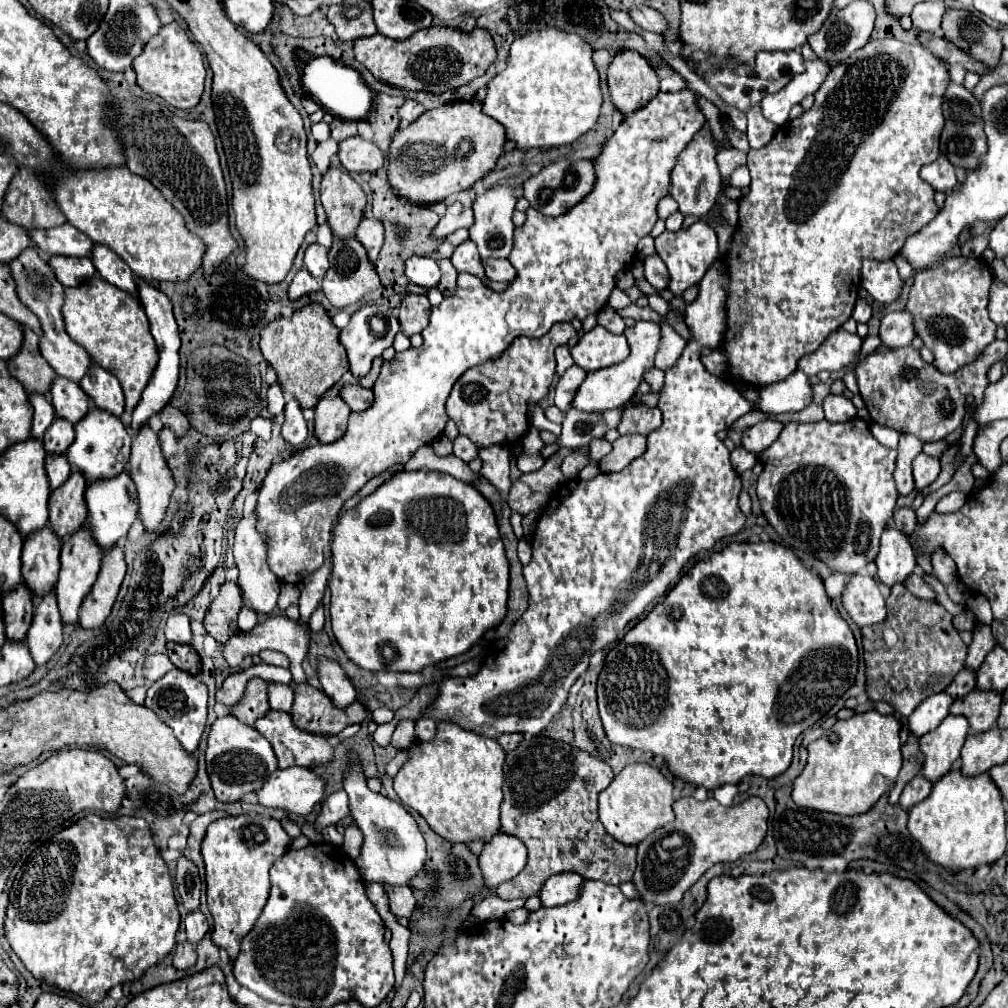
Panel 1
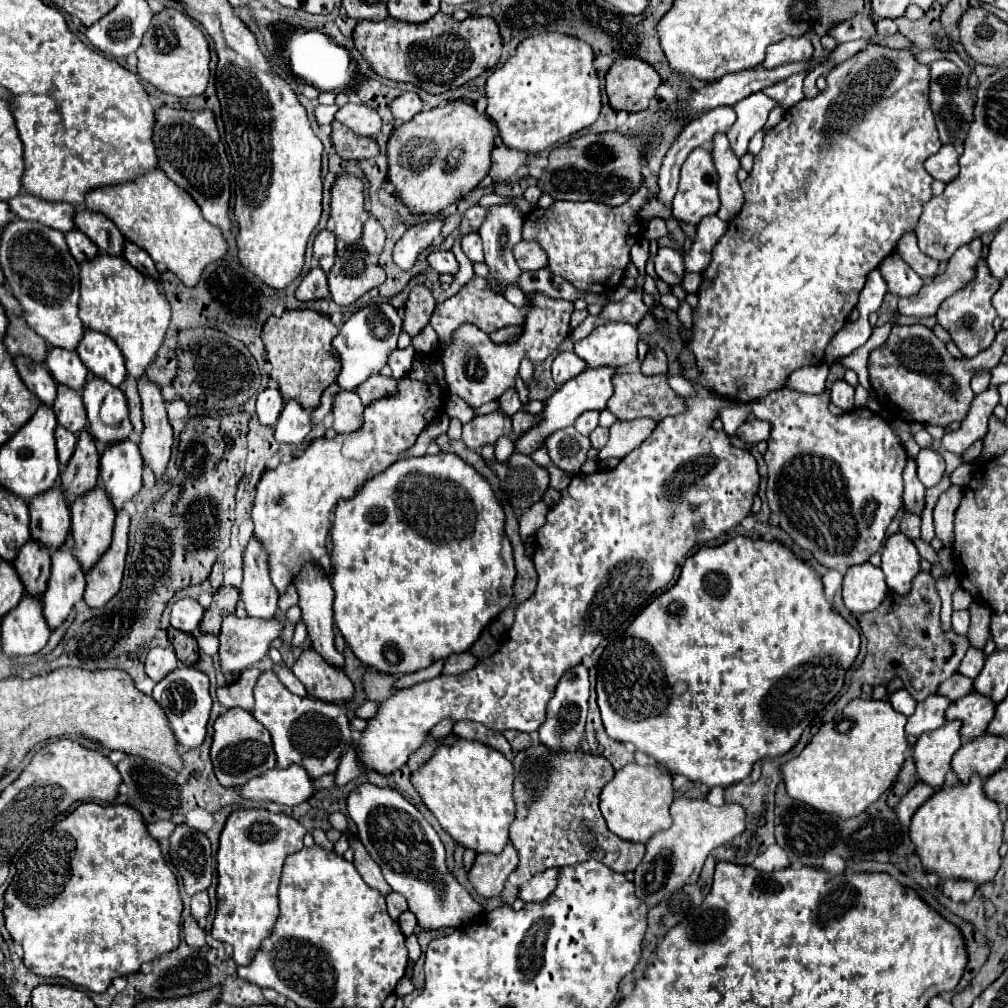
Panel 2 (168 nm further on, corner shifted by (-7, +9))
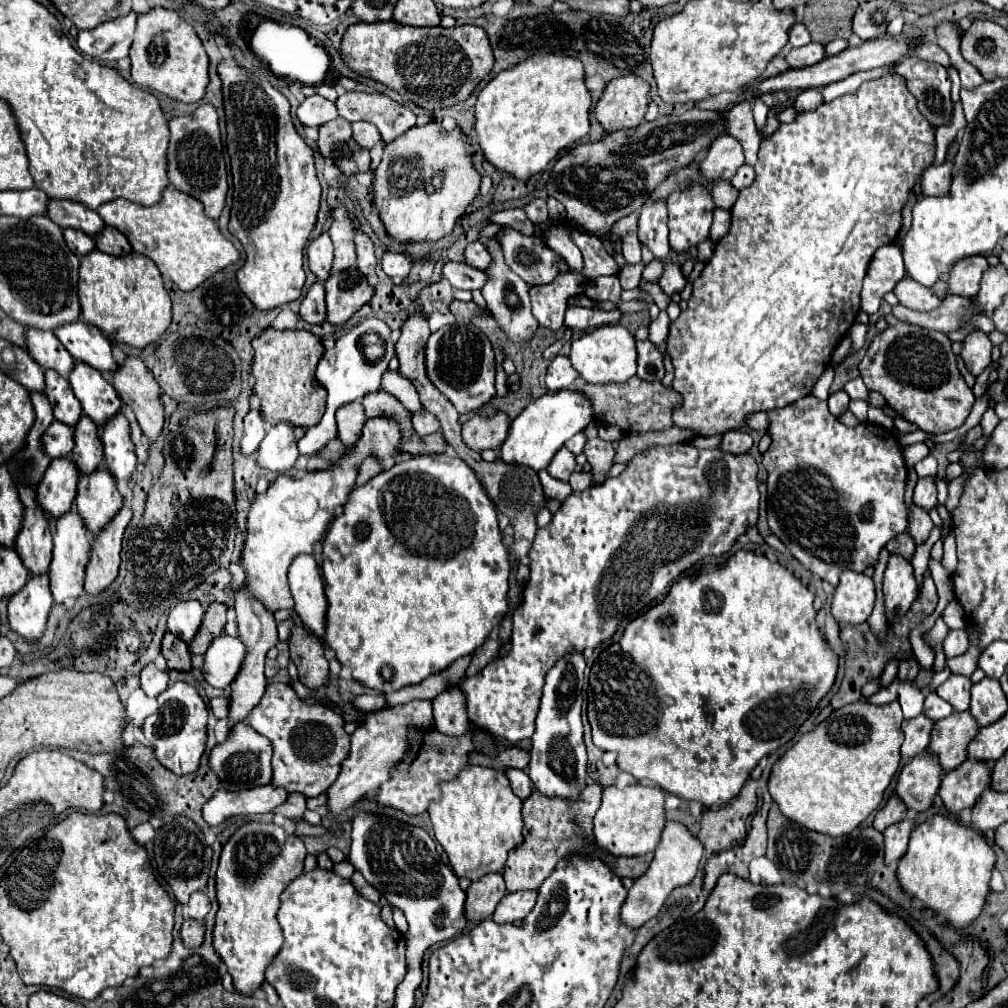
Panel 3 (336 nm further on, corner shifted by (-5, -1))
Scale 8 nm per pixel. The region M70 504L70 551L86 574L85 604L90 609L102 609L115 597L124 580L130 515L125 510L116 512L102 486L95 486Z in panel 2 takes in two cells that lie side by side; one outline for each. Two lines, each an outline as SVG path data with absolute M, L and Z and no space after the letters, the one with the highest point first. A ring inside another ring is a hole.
M95 486L82 497L74 499L70 504L71 532L69 536L70 551L77 559L83 574L89 573L97 561L105 554L112 543L116 511L102 486Z
M125 510L116 512L112 543L97 564L86 574L85 604L90 609L102 609L115 597L124 580L130 515Z

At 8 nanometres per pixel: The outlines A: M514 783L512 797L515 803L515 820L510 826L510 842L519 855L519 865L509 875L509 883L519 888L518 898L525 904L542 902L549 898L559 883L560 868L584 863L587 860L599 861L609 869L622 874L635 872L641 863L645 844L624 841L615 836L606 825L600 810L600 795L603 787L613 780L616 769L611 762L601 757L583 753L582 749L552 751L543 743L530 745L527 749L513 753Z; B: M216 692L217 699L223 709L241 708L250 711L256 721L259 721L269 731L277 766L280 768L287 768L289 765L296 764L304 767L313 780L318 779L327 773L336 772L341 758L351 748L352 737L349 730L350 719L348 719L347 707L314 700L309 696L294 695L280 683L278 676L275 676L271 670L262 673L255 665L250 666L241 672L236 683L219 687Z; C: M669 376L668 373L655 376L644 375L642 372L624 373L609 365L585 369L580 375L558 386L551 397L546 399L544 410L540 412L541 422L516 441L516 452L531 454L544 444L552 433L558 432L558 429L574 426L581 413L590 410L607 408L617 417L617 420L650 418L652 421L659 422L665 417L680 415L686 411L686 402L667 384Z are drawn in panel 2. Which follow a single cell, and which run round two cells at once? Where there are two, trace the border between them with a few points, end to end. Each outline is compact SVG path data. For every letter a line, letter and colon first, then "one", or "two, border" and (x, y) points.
A: two, border (559, 868), (546, 868), (527, 880), (520, 888)
B: two, border (261, 672), (253, 687), (254, 702), (252, 711)
C: two, border (618, 370), (613, 378), (613, 391), (606, 402), (606, 407)

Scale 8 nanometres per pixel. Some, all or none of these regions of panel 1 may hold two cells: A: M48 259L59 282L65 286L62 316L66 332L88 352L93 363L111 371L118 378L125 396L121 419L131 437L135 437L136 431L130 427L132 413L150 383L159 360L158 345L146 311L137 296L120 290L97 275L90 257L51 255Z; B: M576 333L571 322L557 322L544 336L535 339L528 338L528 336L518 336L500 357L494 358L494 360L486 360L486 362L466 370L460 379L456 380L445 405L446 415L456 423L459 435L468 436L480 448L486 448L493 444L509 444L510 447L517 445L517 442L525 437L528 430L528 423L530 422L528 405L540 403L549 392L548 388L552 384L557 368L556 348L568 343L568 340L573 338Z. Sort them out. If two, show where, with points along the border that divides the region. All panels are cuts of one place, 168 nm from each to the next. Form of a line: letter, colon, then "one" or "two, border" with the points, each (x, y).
A: two, border (96, 275), (92, 275), (79, 285), (65, 287)
B: one

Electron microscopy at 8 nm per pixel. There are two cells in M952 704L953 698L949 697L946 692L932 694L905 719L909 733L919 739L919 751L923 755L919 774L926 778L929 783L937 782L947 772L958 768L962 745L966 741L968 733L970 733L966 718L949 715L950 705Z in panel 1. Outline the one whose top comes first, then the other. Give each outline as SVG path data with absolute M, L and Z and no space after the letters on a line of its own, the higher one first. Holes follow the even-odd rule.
M946 692L932 694L924 702L916 707L916 710L906 717L905 722L911 735L920 739L924 734L929 734L936 730L949 715L950 705L953 698Z
M948 715L940 726L919 739L919 751L923 755L921 777L935 783L947 772L958 768L961 748L970 733L968 720Z

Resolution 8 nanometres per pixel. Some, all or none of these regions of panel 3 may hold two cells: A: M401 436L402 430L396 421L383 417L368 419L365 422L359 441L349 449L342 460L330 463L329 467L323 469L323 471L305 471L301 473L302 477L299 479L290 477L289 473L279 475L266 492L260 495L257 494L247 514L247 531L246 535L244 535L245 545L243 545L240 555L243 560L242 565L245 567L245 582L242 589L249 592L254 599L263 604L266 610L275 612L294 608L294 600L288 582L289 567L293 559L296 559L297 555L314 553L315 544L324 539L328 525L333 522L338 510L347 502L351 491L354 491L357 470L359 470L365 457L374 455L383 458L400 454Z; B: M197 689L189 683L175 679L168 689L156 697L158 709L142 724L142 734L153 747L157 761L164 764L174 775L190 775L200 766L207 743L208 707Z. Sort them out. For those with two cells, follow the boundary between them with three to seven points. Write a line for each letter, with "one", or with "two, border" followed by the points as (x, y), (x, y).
A: one
B: one

